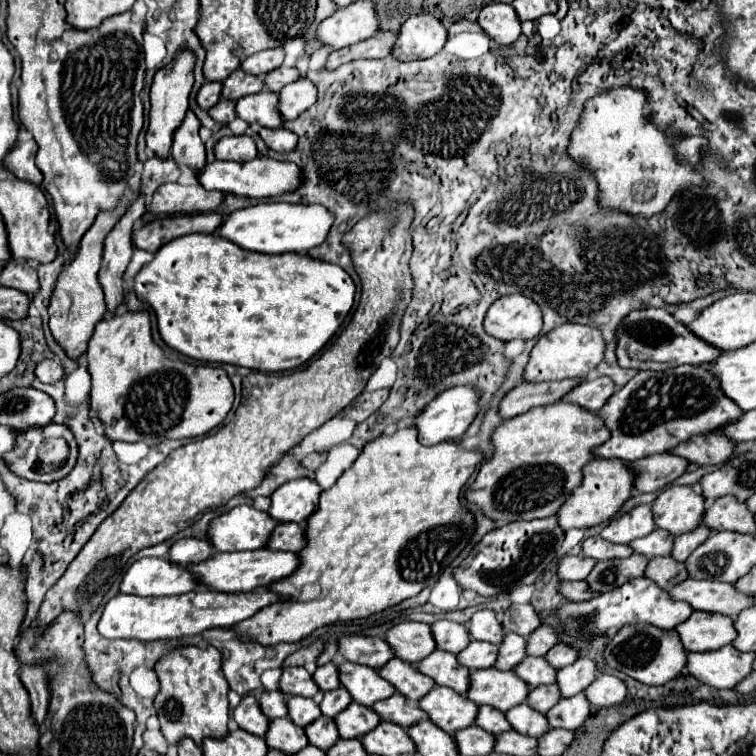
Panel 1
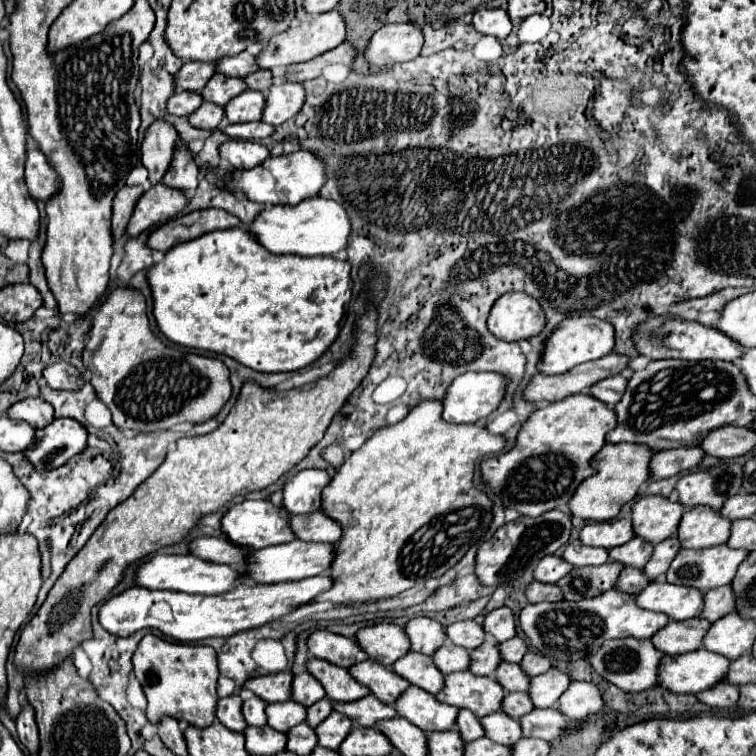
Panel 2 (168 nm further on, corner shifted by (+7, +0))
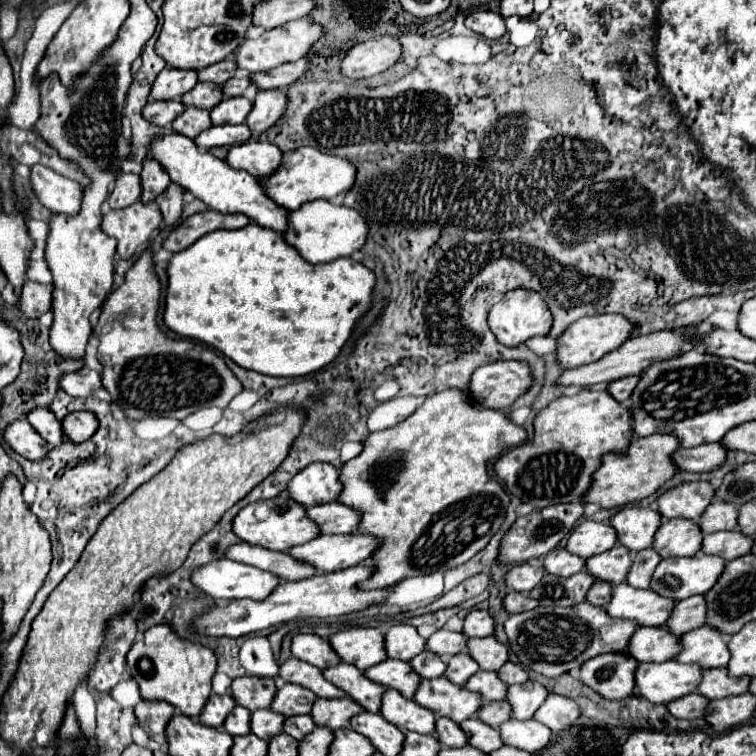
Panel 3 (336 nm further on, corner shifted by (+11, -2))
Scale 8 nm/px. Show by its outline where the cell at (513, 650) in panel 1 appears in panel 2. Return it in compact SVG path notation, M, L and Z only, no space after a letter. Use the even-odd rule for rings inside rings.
M483 642L477 650L471 652L469 670L477 676L493 676L501 664L501 652L495 642Z

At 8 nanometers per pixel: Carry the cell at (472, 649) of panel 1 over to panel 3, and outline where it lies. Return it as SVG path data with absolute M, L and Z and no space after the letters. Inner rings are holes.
M429 650L417 654L409 664L421 678L429 678L429 680L439 678L445 672L445 660L441 656L433 656L433 652Z

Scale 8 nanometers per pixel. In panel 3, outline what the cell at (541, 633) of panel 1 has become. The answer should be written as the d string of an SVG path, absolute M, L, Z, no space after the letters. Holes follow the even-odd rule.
M485 636L485 638L469 638L467 640L467 650L473 660L477 660L481 670L493 672L501 668L501 664L507 662L507 646L503 646L495 636Z

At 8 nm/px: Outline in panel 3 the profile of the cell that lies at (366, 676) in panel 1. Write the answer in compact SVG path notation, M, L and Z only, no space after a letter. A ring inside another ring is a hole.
M289 658L287 662L283 662L279 666L277 676L283 682L291 682L291 684L299 684L303 688L309 688L319 698L341 698L341 696L345 696L345 692L333 688L333 684L329 684L321 676L319 668L315 668L311 664L305 664L303 660L297 660L297 658Z

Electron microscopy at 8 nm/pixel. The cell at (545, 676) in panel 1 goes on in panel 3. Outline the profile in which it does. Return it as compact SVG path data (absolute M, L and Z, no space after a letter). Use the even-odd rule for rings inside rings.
M475 672L463 686L469 692L481 694L483 700L505 700L505 684L497 680L495 672Z

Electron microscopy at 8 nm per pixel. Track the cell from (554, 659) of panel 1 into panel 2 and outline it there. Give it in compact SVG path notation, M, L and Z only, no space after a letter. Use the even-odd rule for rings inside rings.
M527 652L525 658L521 660L521 666L529 676L537 676L537 674L543 674L543 672L547 672L551 668L551 660L547 656L543 656L543 654Z

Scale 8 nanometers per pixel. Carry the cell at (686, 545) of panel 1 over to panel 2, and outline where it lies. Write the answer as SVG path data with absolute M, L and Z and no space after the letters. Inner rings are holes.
M675 536L667 538L667 540L659 542L659 544L655 544L653 556L651 556L651 560L645 564L643 572L645 572L649 578L657 580L657 576L663 576L665 570L669 570L671 562L673 562L673 558L677 556L679 550L681 550L681 544L679 544L679 540L677 540Z

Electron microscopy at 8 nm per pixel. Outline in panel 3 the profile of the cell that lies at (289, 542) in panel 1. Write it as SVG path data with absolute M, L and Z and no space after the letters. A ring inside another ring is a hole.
M341 502L331 504L319 504L307 508L309 518L315 520L323 534L353 534L359 530L361 512L355 508L349 508Z

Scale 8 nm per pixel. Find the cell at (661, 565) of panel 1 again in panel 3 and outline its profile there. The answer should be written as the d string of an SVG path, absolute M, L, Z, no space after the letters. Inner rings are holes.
M597 580L597 582L589 588L589 592L587 592L587 596L585 596L585 602L593 604L593 606L605 608L605 604L609 602L609 592L611 592L611 588L613 588L611 584L605 584L605 582Z

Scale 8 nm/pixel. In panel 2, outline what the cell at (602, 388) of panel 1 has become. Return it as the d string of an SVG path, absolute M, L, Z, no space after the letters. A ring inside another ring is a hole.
M609 376L609 378L593 384L589 388L589 394L613 408L621 400L621 394L625 392L625 382L627 382L625 376Z

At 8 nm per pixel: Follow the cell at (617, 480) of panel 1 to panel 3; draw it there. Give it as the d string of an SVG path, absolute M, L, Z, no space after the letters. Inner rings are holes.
M653 434L645 438L635 438L625 456L621 454L603 456L603 464L595 472L593 484L585 494L585 504L601 504L601 508L619 508L651 496L679 472L679 468L671 460L671 454L677 448L681 448L681 442L677 436Z

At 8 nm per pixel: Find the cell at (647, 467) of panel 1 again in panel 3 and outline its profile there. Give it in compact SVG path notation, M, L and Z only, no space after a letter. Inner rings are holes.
M721 442L701 444L695 448L679 448L673 454L675 464L687 472L711 472L727 458L727 448Z

